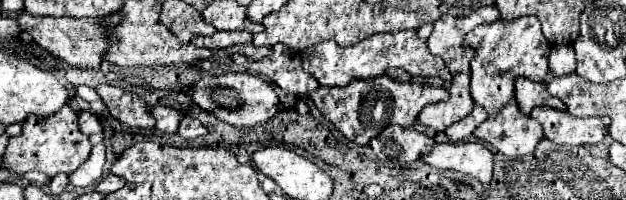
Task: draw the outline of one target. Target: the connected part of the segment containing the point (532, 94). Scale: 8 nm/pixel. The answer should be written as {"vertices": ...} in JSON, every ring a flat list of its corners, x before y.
{"vertices":[[518,78,518,82,516,82,516,102,520,106,520,112,526,114,526,116,530,116,530,112,538,106,566,108,566,104,560,98,546,94,544,82,530,82,528,78]]}

